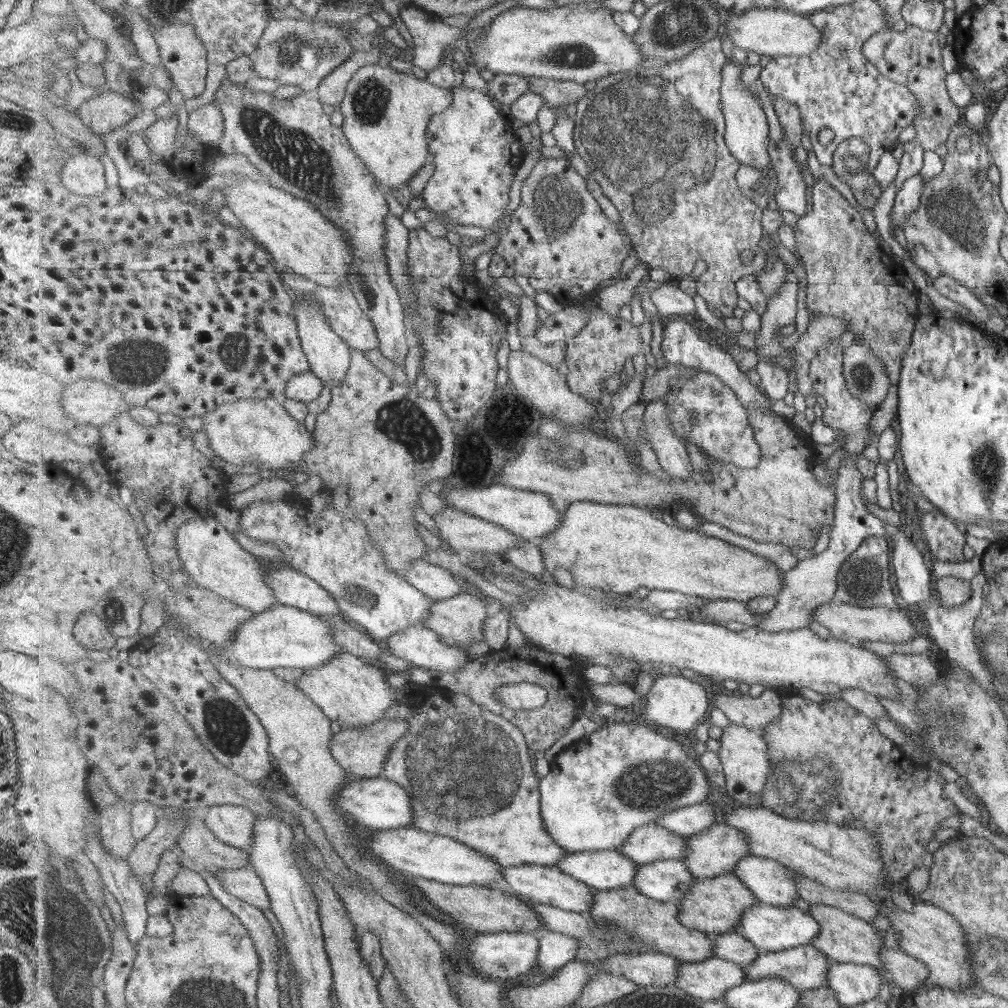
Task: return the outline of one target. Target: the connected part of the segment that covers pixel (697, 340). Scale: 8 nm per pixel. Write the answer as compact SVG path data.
M672 317L672 320L663 328L662 340L660 343L663 358L669 364L681 364L682 366L690 368L699 368L704 371L711 371L713 374L719 375L724 383L727 383L742 399L743 404L747 408L755 408L755 410L763 410L765 414L775 412L773 410L774 401L769 401L769 396L761 392L760 384L753 384L747 376L747 372L739 367L737 359L727 352L720 343L714 343L705 340L703 336L699 336L695 332L695 318L686 317Z

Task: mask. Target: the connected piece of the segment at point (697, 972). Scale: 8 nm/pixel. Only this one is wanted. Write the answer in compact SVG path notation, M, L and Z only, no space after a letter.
M711 957L701 962L679 965L675 985L697 998L717 1000L725 997L727 990L743 985L746 980L745 967Z

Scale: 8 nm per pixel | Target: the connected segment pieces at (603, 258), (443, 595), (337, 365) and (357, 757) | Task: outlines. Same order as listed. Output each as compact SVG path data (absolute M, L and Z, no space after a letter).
M565 156L555 160L543 159L539 161L523 182L521 196L520 206L511 215L507 232L500 238L496 252L513 270L527 278L535 291L549 293L566 308L571 304L580 304L587 296L598 291L599 284L613 279L613 274L620 272L623 262L627 260L627 256L631 252L631 248L634 248L633 239L631 239L631 235L627 234L621 221L619 224L615 222L615 218L611 218L611 214L607 214L607 210L603 210L603 206L599 206L599 198L595 198L595 194L591 194L591 190L587 190L587 178L583 178L583 174L579 174L579 170L575 170L575 164L571 164Z
M426 558L411 561L405 579L434 601L451 598L463 592L455 576L447 568L434 566Z
M299 294L293 295L293 300L295 315L297 315L298 333L302 339L302 348L310 362L311 371L323 380L325 386L333 388L343 384L348 370L351 368L351 351L353 348L331 328L331 324L325 318L325 312L319 310L319 306L309 306L303 298L299 298Z
M381 719L379 722L371 723L365 727L355 729L342 728L331 739L331 752L337 763L352 778L373 778L380 777L384 770L384 764L388 760L395 742L399 741L403 735L409 733L409 727L404 719Z

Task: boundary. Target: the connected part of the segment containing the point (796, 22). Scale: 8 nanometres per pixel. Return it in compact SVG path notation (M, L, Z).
M751 7L741 14L724 14L724 28L722 33L735 46L746 52L757 52L763 56L787 55L791 57L805 56L813 53L821 41L823 32L811 22L810 17L800 15L795 11L775 7Z

